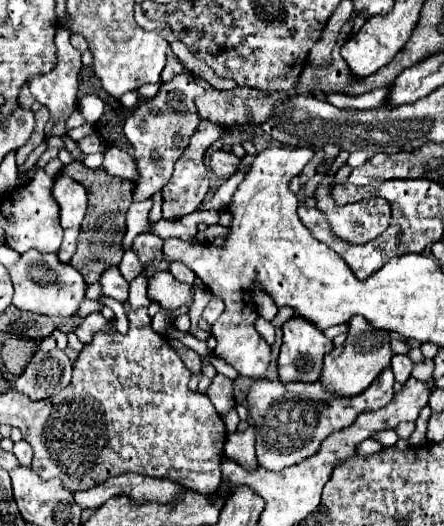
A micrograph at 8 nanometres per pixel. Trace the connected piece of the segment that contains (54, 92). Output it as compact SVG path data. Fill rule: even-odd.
M58 28L58 32L56 32L56 50L58 50L58 64L56 64L56 68L52 72L44 74L44 76L34 76L28 82L28 88L34 94L34 98L48 108L50 122L54 122L54 125L64 126L67 115L72 114L76 110L78 72L82 68L82 62L80 62L80 52L70 44L70 34L64 28Z

